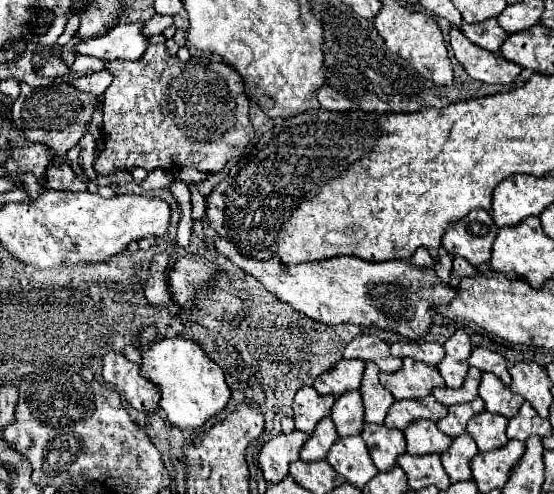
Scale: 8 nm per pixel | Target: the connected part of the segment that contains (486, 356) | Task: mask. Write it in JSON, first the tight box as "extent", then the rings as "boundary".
{"extent":[468,347,510,385],"boundary":[[[476,347],[472,351],[472,355],[468,357],[468,365],[470,367],[476,367],[480,371],[490,371],[494,373],[504,385],[510,385],[510,375],[508,375],[508,369],[506,369],[506,359],[496,353],[496,351],[490,351],[490,349],[482,349],[482,347]]]}

